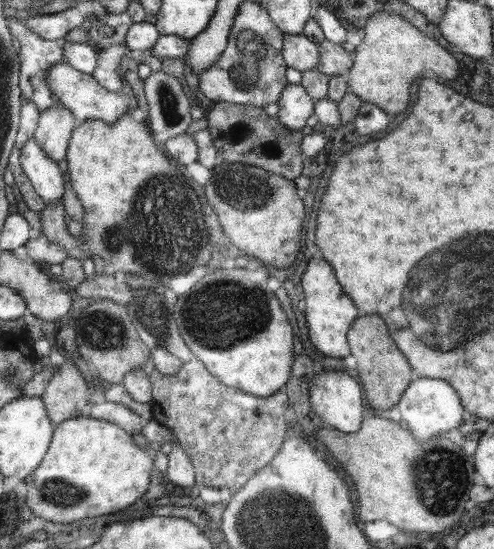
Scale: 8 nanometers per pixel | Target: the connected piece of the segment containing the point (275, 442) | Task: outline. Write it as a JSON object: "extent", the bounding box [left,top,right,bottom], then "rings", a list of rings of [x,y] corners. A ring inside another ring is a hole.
{"extent":[150,358,288,492],"rings":[[[195,358],[182,363],[181,368],[171,377],[158,376],[155,369],[154,373],[150,377],[153,386],[153,396],[150,398],[150,404],[153,406],[151,418],[172,432],[174,441],[190,458],[195,484],[215,488],[224,486],[231,492],[237,492],[251,476],[254,477],[258,470],[267,467],[278,454],[285,436],[285,428],[288,428],[283,420],[283,412],[287,408],[284,392],[263,398],[238,391],[220,383],[203,363]]]}

